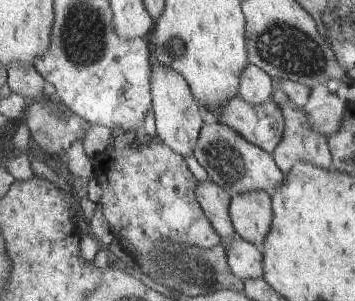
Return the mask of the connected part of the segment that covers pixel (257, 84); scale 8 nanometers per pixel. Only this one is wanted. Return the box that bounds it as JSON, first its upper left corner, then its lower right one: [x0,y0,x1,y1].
[240,63,275,106]

